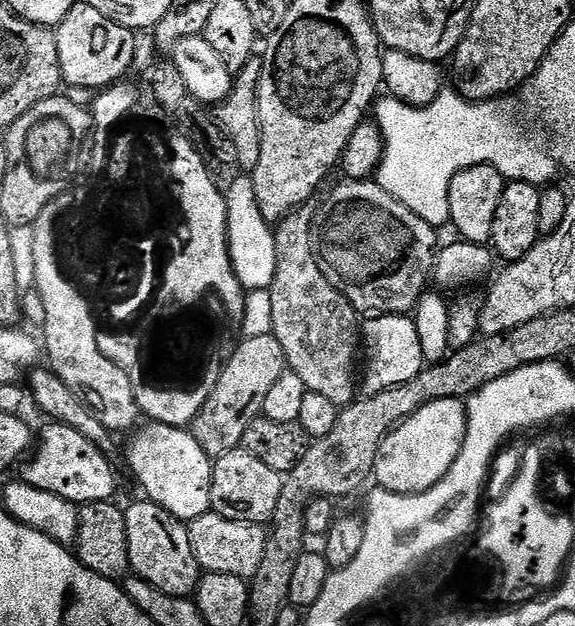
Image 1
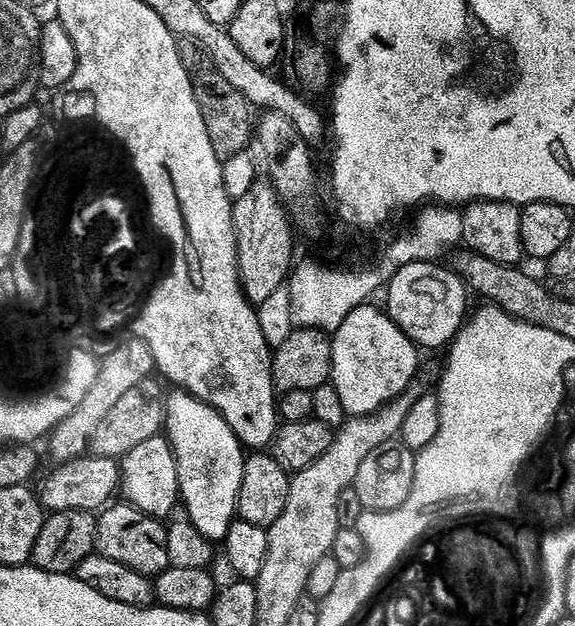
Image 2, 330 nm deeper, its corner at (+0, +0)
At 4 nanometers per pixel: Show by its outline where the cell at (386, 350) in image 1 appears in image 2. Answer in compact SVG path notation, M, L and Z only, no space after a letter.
M374 304L358 307L332 336L330 382L349 417L375 415L387 407L412 386L418 370L419 349L385 311L379 310Z

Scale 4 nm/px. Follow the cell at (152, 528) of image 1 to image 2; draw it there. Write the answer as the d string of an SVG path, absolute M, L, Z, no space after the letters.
M116 502L99 513L96 552L110 558L110 562L122 562L122 566L130 566L130 570L138 570L138 574L155 578L170 567L170 554L166 551L167 533L165 521L156 520L127 502Z

